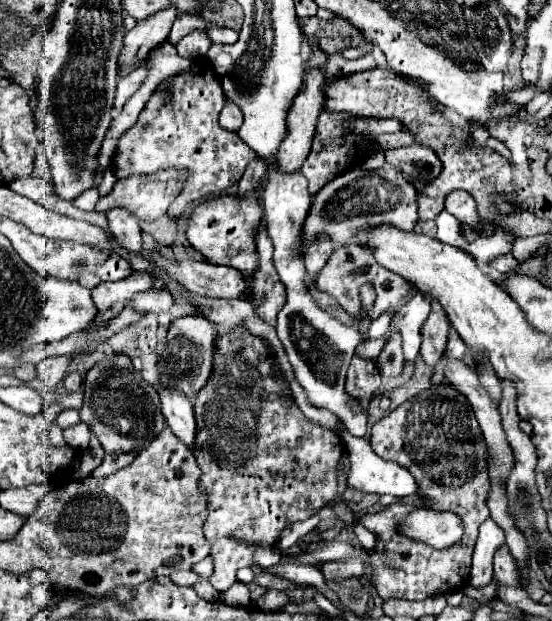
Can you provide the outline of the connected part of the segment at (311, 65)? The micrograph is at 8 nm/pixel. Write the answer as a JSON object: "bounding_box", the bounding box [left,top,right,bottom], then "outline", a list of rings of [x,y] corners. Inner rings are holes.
{"bounding_box":[278,44,326,172],"outline":[[[312,44],[312,56],[308,58],[308,72],[306,72],[306,82],[304,88],[300,90],[300,94],[294,98],[294,104],[290,108],[288,114],[288,136],[282,142],[282,148],[278,152],[278,168],[284,172],[296,172],[300,170],[302,162],[306,160],[310,146],[312,146],[312,138],[314,138],[314,128],[318,122],[318,112],[324,110],[324,82],[326,78],[318,72],[318,66],[326,64],[326,54],[320,52],[316,48],[316,44]]]}

